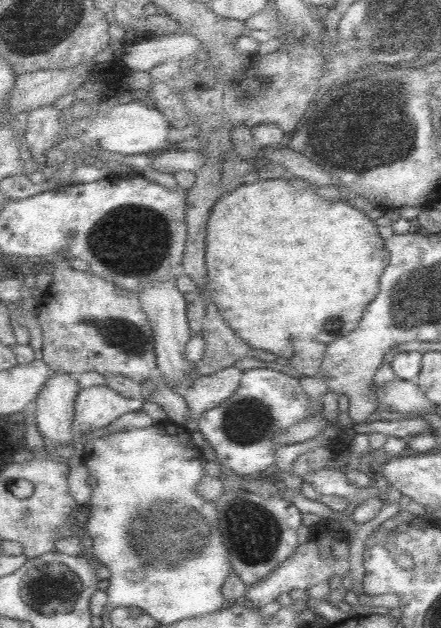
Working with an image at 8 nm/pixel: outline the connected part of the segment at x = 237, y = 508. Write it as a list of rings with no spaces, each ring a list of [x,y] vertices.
[[[260,474],[256,477],[242,476],[240,487],[224,489],[214,503],[231,571],[245,585],[268,576],[277,565],[294,555],[299,547],[298,529],[303,525],[300,510],[292,500],[282,496],[276,487],[276,479],[262,477],[264,475]]]

